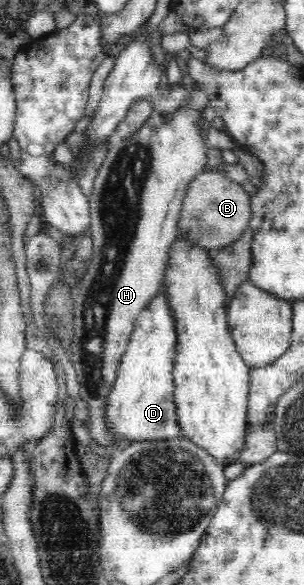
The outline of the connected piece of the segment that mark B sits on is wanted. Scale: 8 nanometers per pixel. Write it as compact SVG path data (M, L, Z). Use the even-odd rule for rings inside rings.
M206 169L189 183L177 222L177 235L205 250L216 252L237 241L248 229L252 213L251 198L241 185L225 178L220 171Z

